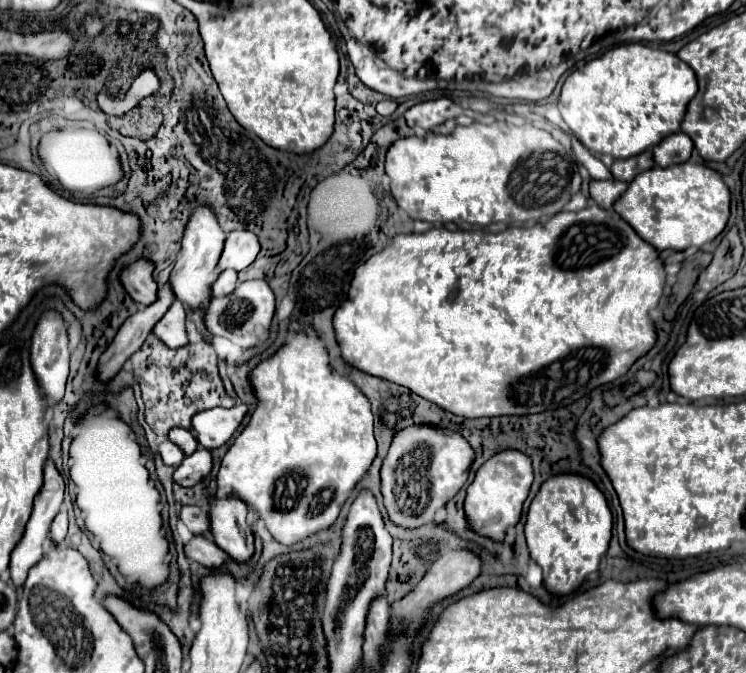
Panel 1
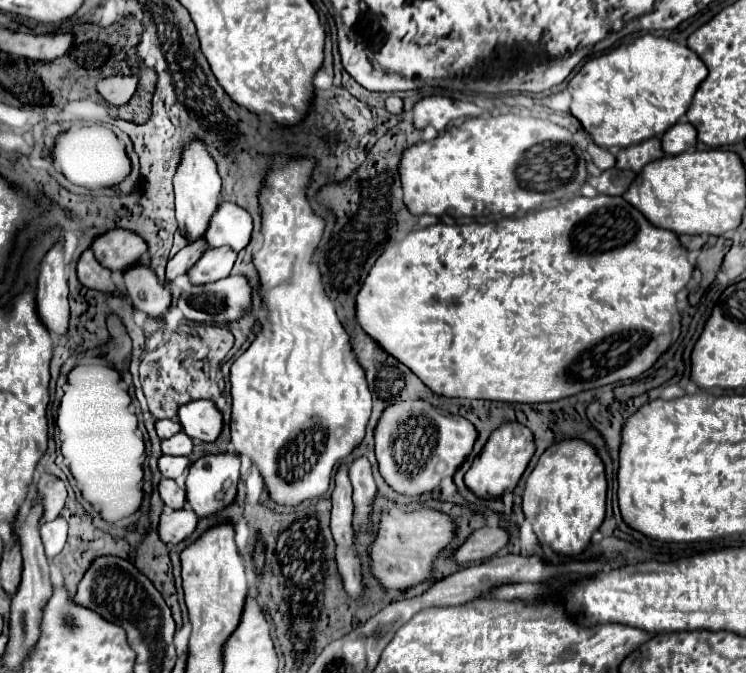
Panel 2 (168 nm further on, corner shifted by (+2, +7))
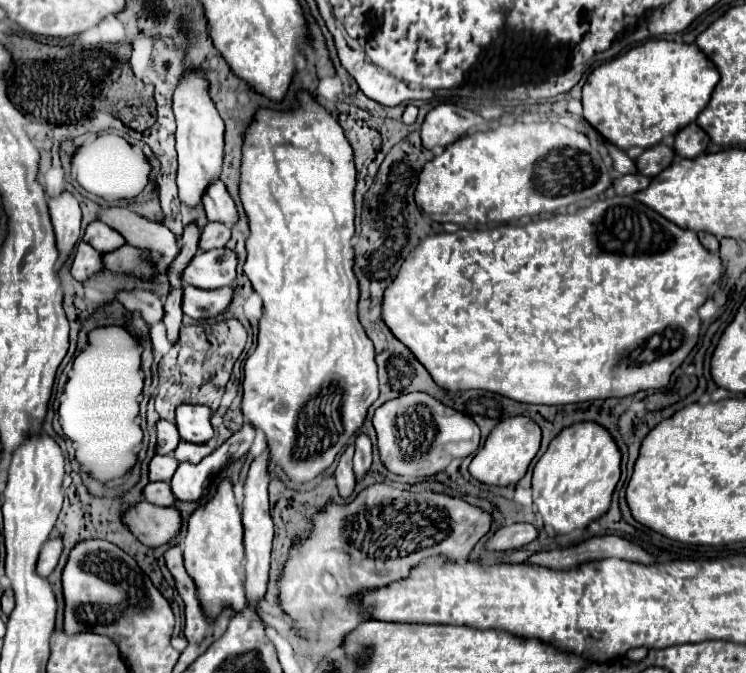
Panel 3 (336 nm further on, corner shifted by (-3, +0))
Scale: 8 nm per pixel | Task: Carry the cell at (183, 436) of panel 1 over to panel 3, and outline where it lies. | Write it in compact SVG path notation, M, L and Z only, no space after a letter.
M160 420L156 424L156 432L158 432L156 454L170 454L170 452L174 452L174 448L180 442L180 434L178 434L176 424L172 424L168 420Z

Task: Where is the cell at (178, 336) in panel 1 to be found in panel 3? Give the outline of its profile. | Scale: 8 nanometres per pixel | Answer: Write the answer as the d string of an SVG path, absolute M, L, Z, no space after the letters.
M124 244L122 248L104 254L102 262L108 270L116 274L134 274L146 280L152 280L156 276L154 268L150 268L150 260L146 260L142 252L130 244Z

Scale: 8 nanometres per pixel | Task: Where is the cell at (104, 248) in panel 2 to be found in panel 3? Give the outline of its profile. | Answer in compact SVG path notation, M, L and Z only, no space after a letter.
M92 222L86 228L84 242L92 244L92 248L102 254L102 252L114 252L114 248L120 248L126 240L118 232L114 232L114 228L110 228L108 224Z

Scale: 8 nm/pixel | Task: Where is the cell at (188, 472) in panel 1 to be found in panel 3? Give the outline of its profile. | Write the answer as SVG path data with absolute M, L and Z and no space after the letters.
M154 456L150 462L150 480L162 480L170 482L170 476L174 476L174 468L178 468L176 458L172 456Z

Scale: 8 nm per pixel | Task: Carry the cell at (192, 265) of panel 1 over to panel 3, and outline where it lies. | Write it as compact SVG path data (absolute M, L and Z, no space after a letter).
M186 72L174 92L174 116L176 116L176 152L178 152L178 192L180 202L188 208L202 204L202 192L218 180L224 156L224 122L218 116L206 88L206 80L198 72Z

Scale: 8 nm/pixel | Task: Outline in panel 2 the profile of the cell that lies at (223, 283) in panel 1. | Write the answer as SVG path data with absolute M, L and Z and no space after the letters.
M227 245L217 247L217 249L209 247L201 255L201 259L193 267L189 267L187 275L193 285L205 285L205 283L219 281L231 273L235 257L237 257L237 253Z

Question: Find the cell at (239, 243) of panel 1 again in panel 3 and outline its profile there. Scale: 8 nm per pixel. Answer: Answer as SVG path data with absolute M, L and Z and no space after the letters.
M216 180L204 194L204 210L208 216L208 222L222 222L222 224L236 224L238 222L238 208L230 194L226 192L226 186Z

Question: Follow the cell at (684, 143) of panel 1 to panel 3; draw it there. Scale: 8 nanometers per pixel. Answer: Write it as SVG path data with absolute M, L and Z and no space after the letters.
M688 124L682 128L674 138L674 150L682 158L696 158L706 150L706 144L710 142L708 134L698 124Z

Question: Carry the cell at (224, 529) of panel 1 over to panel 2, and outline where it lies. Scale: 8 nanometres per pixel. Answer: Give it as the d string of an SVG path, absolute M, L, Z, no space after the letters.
M227 451L227 453L203 455L201 459L193 461L187 469L185 499L197 515L213 515L235 499L237 481L239 481L239 455L237 453Z

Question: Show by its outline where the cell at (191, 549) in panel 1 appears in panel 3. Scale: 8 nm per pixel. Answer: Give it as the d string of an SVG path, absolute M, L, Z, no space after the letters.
M140 502L128 510L124 522L132 534L148 548L168 544L182 528L182 514L178 508L160 508L150 502Z

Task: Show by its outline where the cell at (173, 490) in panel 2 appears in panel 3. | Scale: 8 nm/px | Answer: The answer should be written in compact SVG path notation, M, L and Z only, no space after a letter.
M150 482L144 488L144 498L146 502L156 504L156 506L174 506L176 502L176 498L170 492L170 484L166 482Z

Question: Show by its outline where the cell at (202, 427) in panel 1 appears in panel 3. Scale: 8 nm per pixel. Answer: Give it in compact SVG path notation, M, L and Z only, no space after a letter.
M182 404L176 408L176 426L180 438L186 442L206 444L214 438L214 428L210 424L212 410L208 406Z

